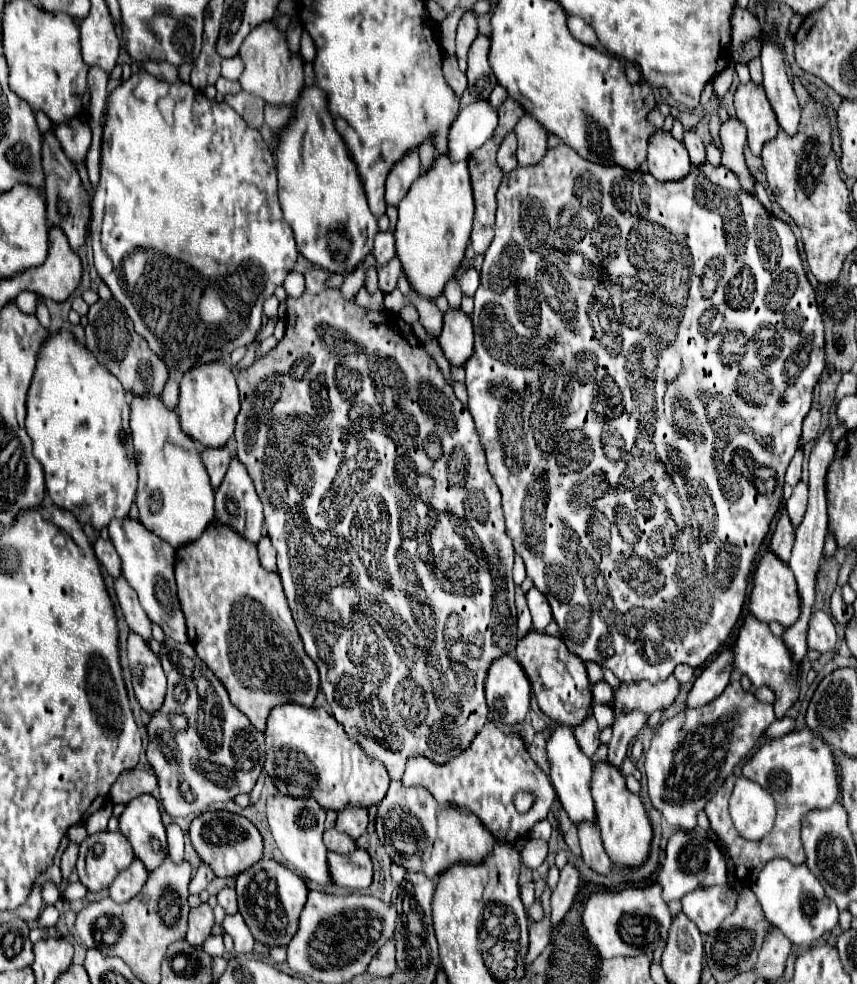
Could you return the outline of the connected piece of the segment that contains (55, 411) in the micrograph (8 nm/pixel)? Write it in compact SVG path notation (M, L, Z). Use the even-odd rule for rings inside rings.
M58 330L40 346L26 408L26 430L34 444L34 456L44 468L46 490L52 502L72 512L80 524L92 524L96 530L106 528L112 518L126 518L136 496L138 476L124 388L70 330Z

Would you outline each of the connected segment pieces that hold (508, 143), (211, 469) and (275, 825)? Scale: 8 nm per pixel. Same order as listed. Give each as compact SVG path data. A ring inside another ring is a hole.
M510 132L510 136L504 138L504 144L498 150L498 166L500 166L504 176L512 174L516 170L516 166L518 166L518 162L516 162L516 136L514 136L514 132Z
M222 446L222 448L204 448L202 450L202 462L204 462L206 470L208 470L212 488L220 486L226 470L228 470L230 456L232 456L232 452L226 446Z
M272 794L266 800L266 818L272 830L272 836L282 852L282 856L298 868L308 880L324 886L330 882L328 876L328 866L326 866L326 846L322 842L324 834L324 820L326 820L326 810L314 802L308 802L308 798L294 798L286 794Z

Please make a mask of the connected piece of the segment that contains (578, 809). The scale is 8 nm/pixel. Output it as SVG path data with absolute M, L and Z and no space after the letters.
M558 724L550 738L546 740L546 754L550 764L550 780L556 788L558 800L572 822L582 820L594 820L594 802L590 794L590 778L592 778L592 760L580 750L580 744L574 736L574 730L570 726Z

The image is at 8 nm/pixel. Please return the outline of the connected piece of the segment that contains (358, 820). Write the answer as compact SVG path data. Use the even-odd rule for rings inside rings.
M348 806L342 812L338 812L336 830L346 832L356 840L360 834L364 834L366 824L368 824L368 810L364 806Z

